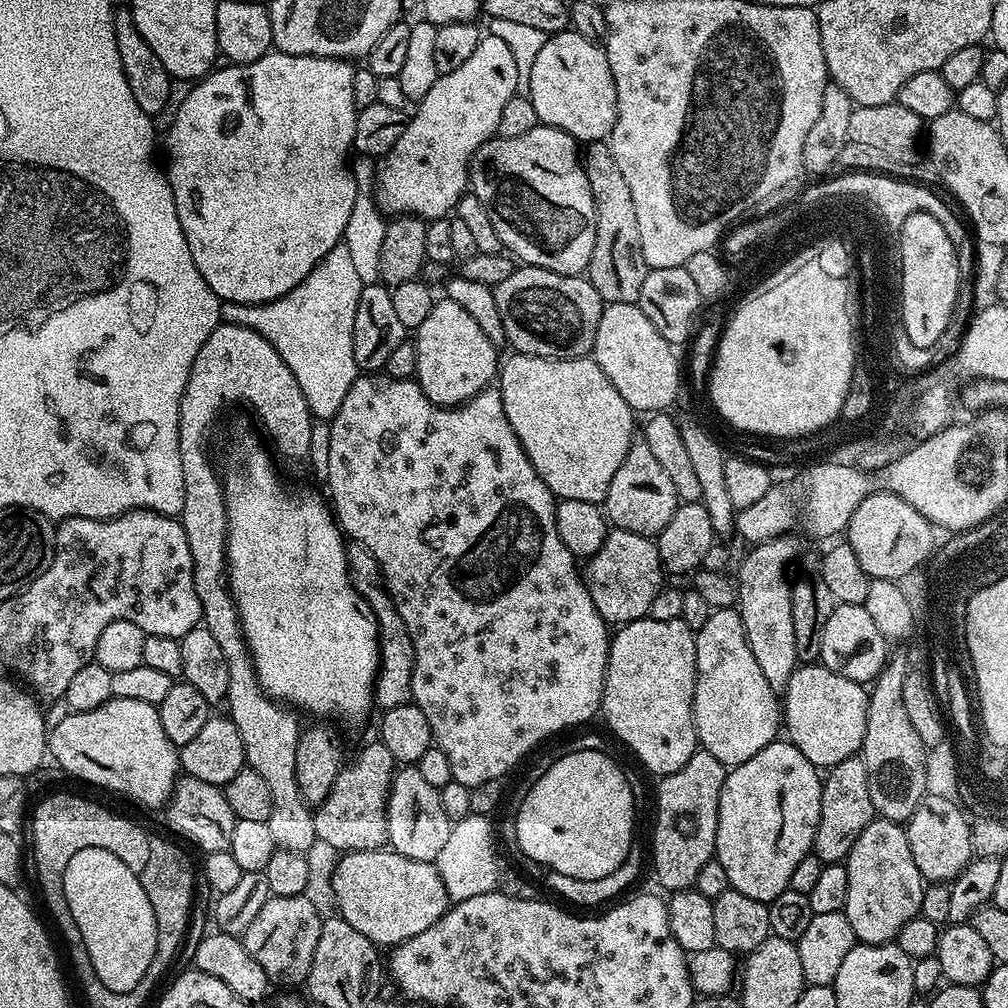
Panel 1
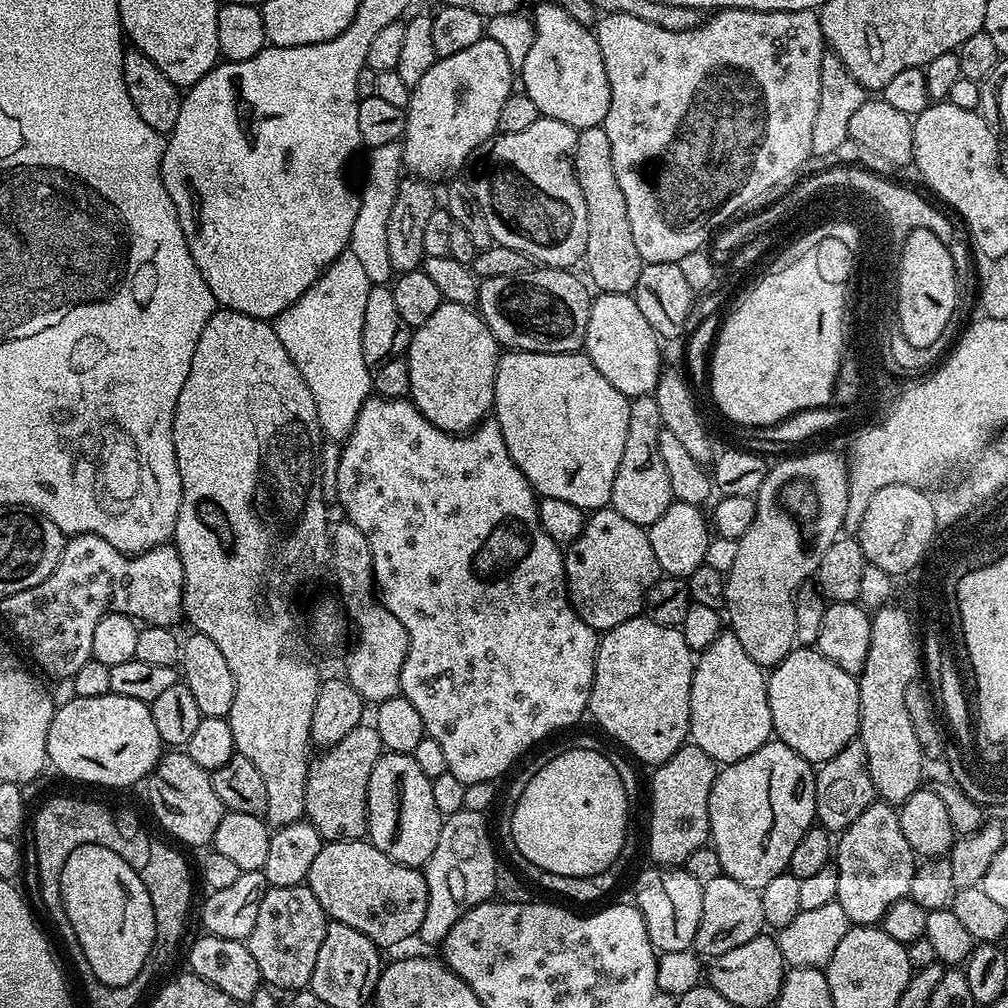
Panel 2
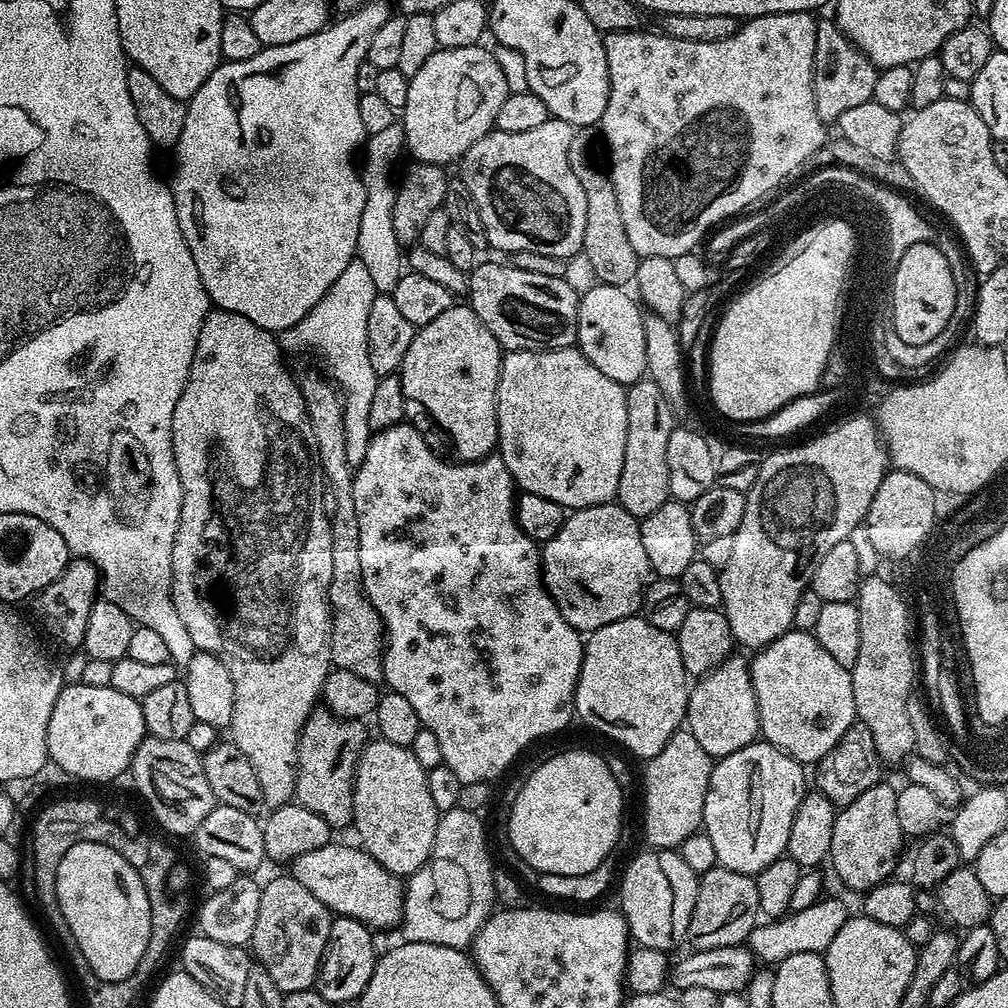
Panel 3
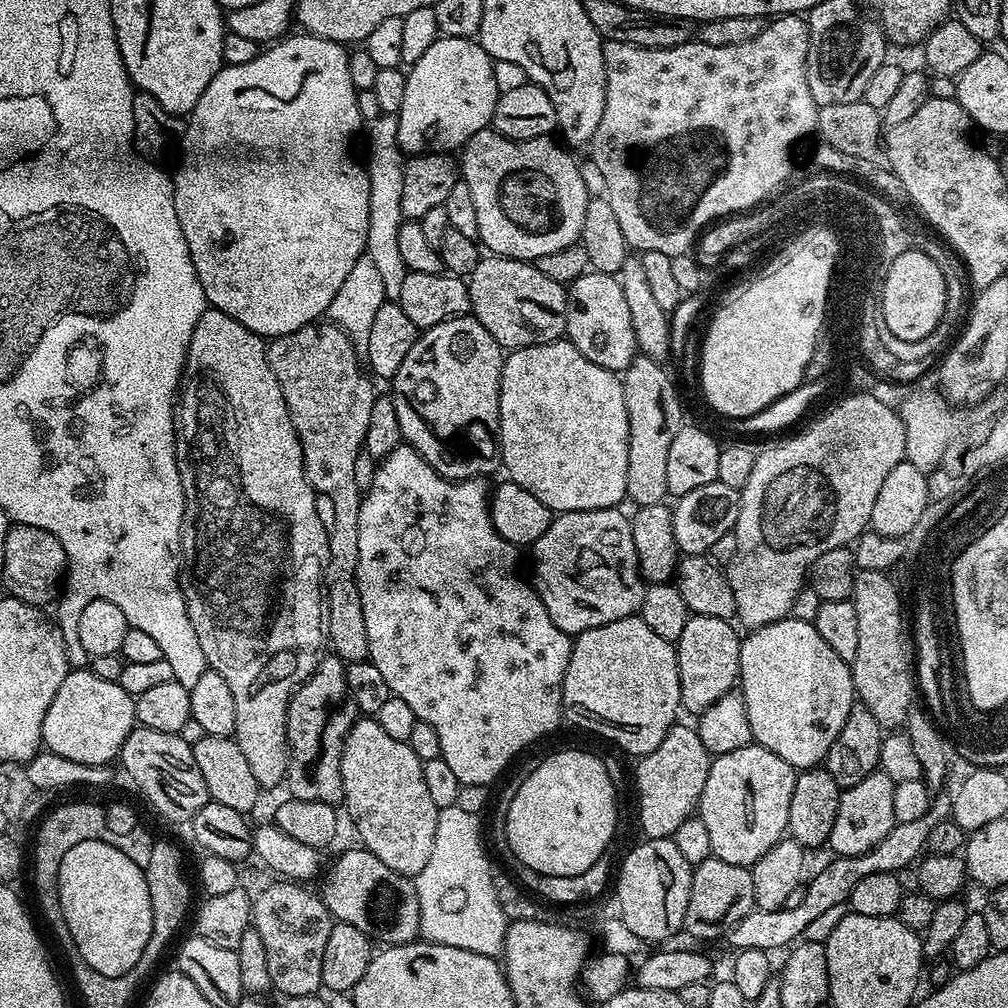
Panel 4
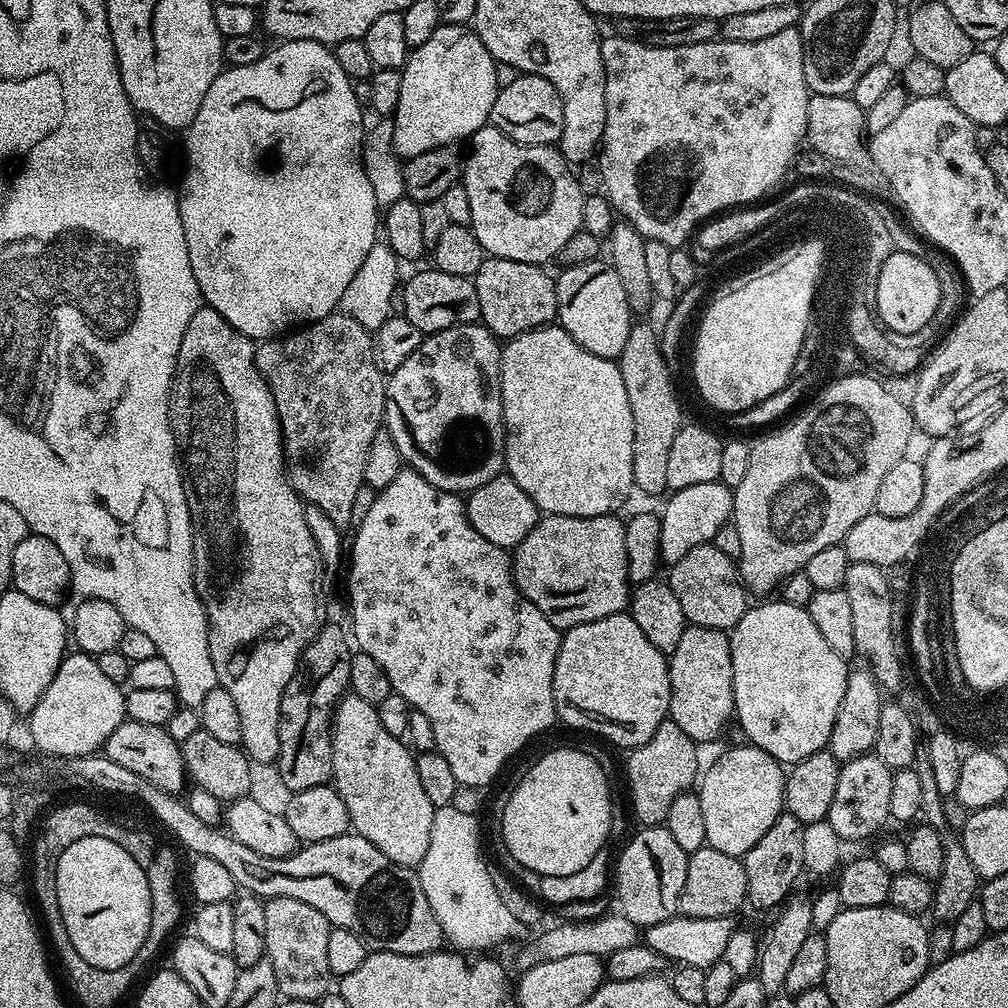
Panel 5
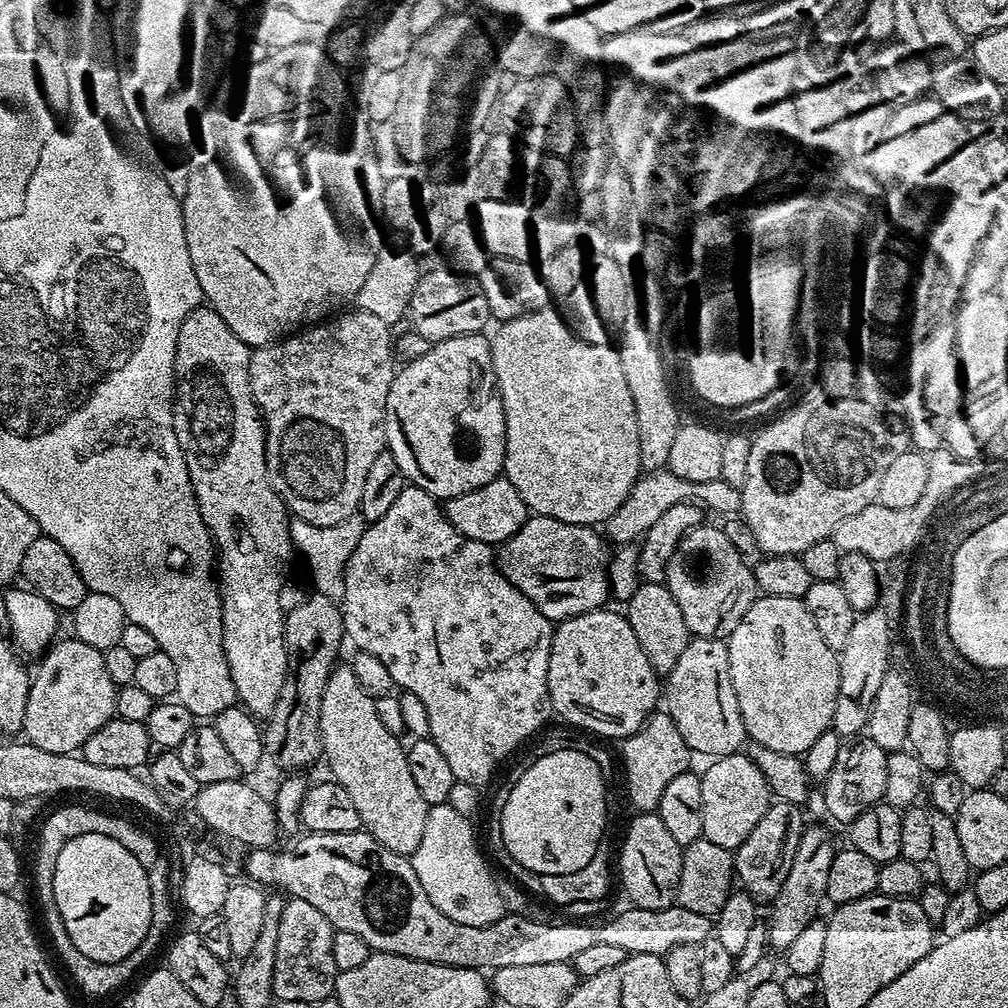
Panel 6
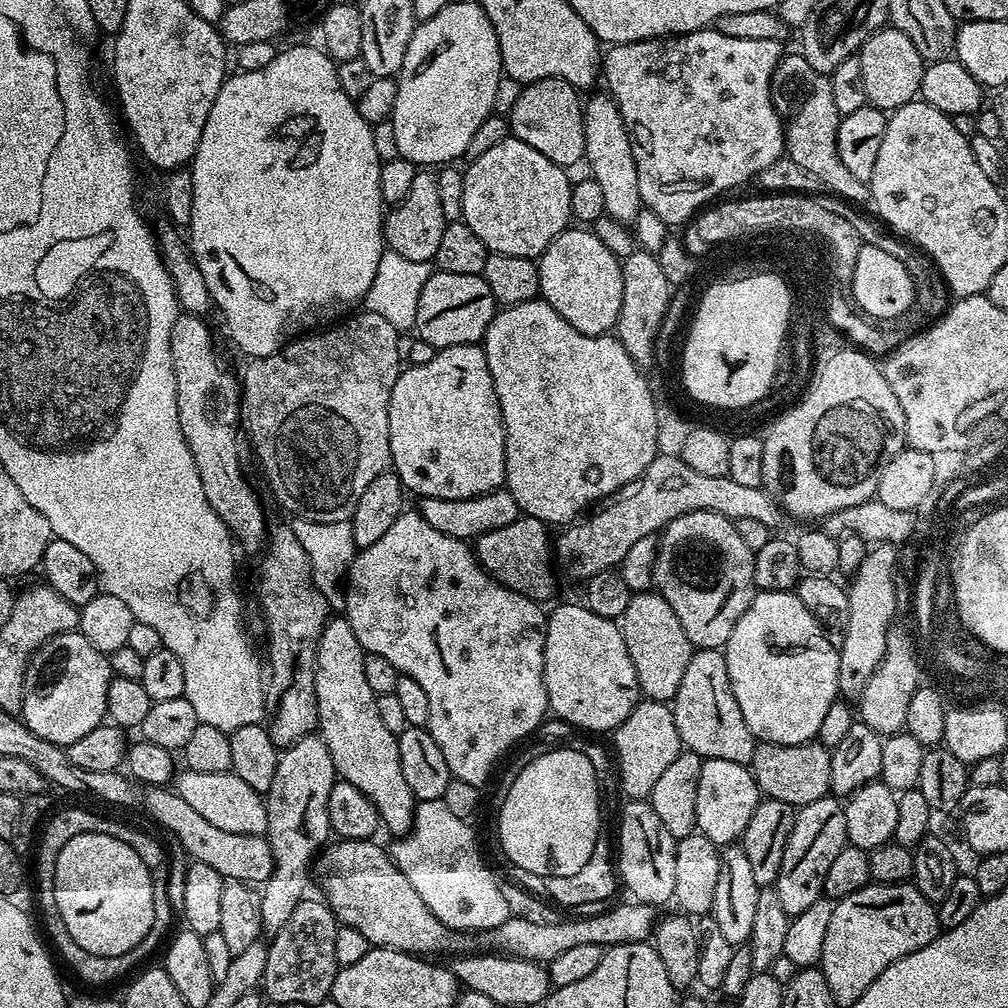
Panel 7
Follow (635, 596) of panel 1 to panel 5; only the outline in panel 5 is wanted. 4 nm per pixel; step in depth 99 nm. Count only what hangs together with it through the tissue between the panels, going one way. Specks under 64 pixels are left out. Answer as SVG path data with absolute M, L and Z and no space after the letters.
M616 514L541 515L534 530L511 553L518 590L561 630L625 611L630 604L630 581L624 525Z

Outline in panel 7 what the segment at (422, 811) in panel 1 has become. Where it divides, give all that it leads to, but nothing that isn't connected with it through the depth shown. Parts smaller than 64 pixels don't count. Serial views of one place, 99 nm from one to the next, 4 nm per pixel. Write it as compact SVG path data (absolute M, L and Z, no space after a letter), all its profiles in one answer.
M329 619L325 624L316 651L314 686L318 706L318 732L330 750L330 758L336 767L337 777L358 786L358 790L362 790L362 794L366 794L366 798L370 798L370 802L376 807L381 825L385 829L388 827L393 832L393 837L399 838L412 829L412 819L418 801L413 796L410 786L406 786L406 778L402 778L402 762L398 758L398 738L390 734L382 718L378 718L377 694L374 690L370 690L370 685L366 683L364 647L358 642L358 638L354 638L354 630L350 630L348 619L339 619Z

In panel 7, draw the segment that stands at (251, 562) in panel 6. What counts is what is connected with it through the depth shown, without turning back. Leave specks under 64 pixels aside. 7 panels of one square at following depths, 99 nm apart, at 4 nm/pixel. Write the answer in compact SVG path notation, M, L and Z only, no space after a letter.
M181 314L177 316L174 326L170 330L170 354L172 355L172 369L174 370L174 382L176 383L176 397L178 398L178 422L182 426L182 438L186 438L186 446L190 446L190 454L194 458L194 466L198 466L198 474L202 478L202 490L206 490L206 502L210 502L210 506L218 514L218 518L222 518L225 529L231 532L237 545L245 544L248 548L256 548L265 543L266 540L266 524L264 528L264 508L260 505L260 500L256 497L254 489L248 485L248 480L244 477L244 472L240 469L240 436L236 433L236 419L242 416L242 388L230 373L224 369L224 364L220 360L216 360L216 348L212 345L212 332L208 329L207 319L191 314Z

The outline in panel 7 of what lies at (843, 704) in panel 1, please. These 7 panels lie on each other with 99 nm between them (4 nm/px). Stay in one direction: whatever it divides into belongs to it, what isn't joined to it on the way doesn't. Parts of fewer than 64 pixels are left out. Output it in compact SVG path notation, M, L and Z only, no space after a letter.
M757 591L722 651L732 693L757 741L806 744L819 737L822 718L838 700L840 654L795 591Z

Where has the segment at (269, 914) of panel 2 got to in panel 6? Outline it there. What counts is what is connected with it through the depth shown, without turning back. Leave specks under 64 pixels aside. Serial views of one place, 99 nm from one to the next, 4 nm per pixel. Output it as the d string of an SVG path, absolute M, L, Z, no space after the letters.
M289 899L278 922L278 954L274 957L275 999L286 1002L306 1002L310 1006L322 1002L336 990L333 926L310 902Z

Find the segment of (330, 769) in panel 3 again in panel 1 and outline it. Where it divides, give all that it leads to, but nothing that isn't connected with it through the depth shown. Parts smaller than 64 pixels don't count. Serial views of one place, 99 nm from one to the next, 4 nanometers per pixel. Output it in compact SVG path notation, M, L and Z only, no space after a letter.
M379 742L366 745L349 764L347 761L332 784L332 793L312 813L317 841L321 845L329 844L330 847L337 848L337 853L340 854L383 849L388 844L388 795L397 768L394 754L390 754L390 750L386 750L386 746Z

